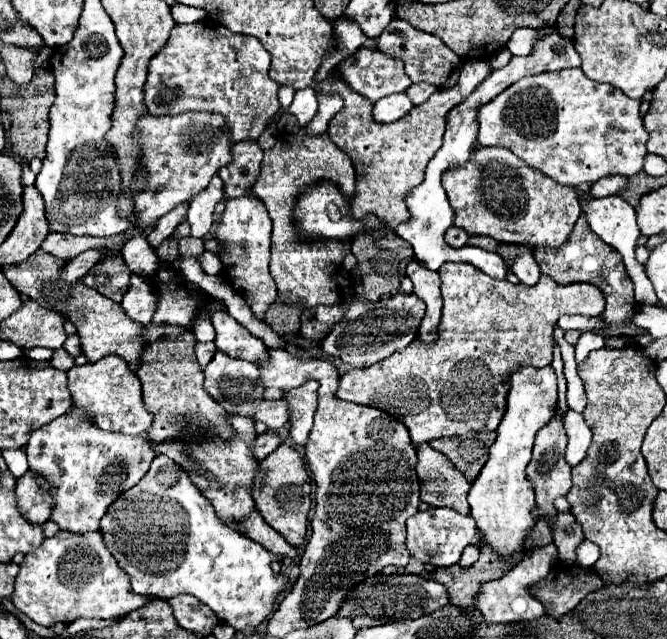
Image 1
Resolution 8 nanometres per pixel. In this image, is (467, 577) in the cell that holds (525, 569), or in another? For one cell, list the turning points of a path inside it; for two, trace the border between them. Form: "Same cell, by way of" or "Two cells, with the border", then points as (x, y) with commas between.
Two cells, with the border (472, 609), (472, 604), (480, 591), (480, 586), (483, 586), (490, 580), (497, 580), (504, 576), (506, 572), (509, 572), (520, 562), (524, 553)

